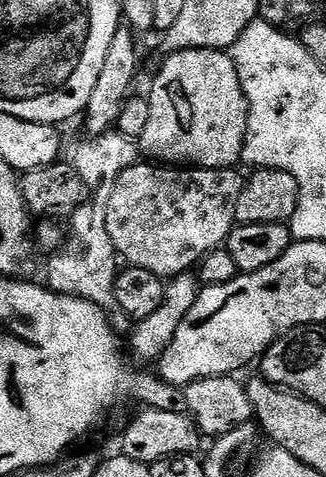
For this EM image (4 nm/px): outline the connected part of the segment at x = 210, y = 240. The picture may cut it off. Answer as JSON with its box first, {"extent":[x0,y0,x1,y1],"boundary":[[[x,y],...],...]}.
{"extent":[103,163,243,279],"boundary":[[[138,163],[127,167],[127,171],[123,171],[119,175],[119,179],[115,183],[113,189],[108,190],[105,201],[105,213],[103,212],[103,224],[107,235],[111,235],[111,249],[114,254],[125,260],[126,266],[142,269],[143,271],[151,271],[151,275],[162,279],[172,279],[188,274],[192,267],[200,266],[200,263],[206,255],[213,249],[222,248],[229,240],[229,233],[234,225],[237,224],[237,216],[235,215],[235,207],[239,203],[239,195],[243,184],[242,174],[237,174],[236,168],[231,169],[198,169],[196,167],[162,167],[157,163]]]}

